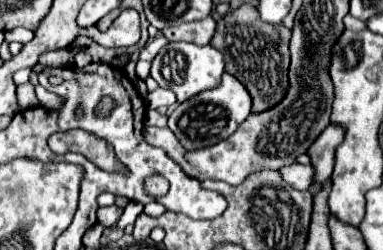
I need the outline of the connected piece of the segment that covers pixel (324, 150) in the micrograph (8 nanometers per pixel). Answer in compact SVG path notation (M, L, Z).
M328 125L314 141L314 145L310 145L310 149L306 151L306 155L310 157L310 165L314 167L314 185L310 185L308 189L312 197L330 179L334 167L334 149L342 139L344 139L344 129L340 129L338 125Z

